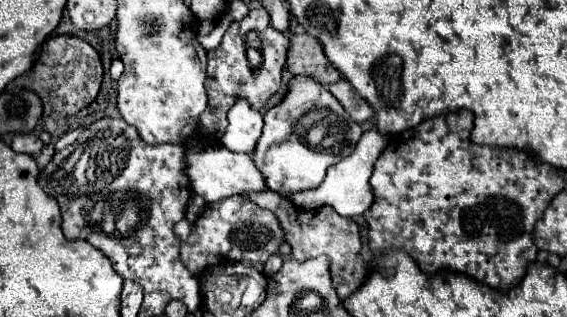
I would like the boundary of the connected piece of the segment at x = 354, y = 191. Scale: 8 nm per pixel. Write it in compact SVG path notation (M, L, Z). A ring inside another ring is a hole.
M371 127L369 131L363 131L355 151L349 157L341 159L341 163L329 167L329 171L327 171L327 175L325 175L325 179L319 187L295 193L289 199L301 209L319 209L323 205L331 205L343 217L363 215L373 203L373 191L371 191L371 185L369 185L369 177L373 173L373 163L377 161L377 157L385 149L387 139L389 139L389 135L381 133L377 127Z

